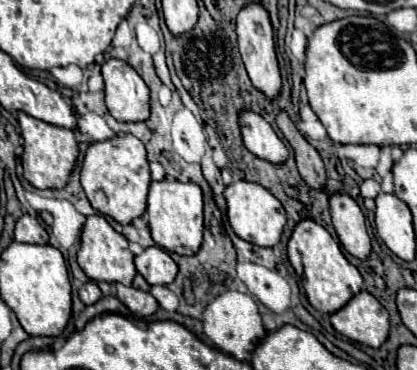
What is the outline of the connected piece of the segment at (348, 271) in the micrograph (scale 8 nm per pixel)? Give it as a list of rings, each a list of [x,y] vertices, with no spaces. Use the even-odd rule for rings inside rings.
[[[302,219],[294,227],[288,241],[288,259],[304,285],[310,305],[322,313],[338,311],[364,287],[360,271],[344,257],[340,245],[332,239],[332,235],[324,227],[320,227],[320,223],[312,223],[312,219]]]

